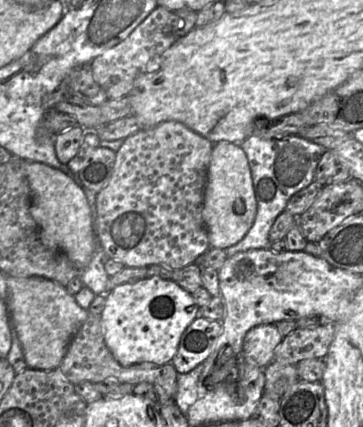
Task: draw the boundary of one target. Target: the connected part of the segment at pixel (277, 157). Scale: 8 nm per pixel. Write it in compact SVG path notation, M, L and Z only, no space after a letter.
M252 133L239 145L248 158L257 213L247 234L235 245L224 249L227 257L247 250L269 248L269 231L275 219L295 193L314 181L317 164L326 150L322 145L296 134L265 138Z

